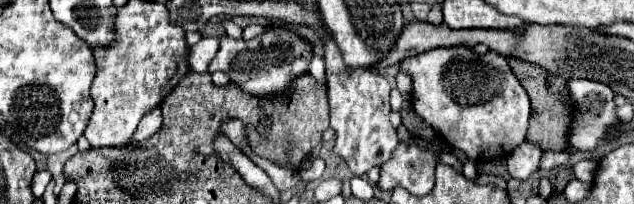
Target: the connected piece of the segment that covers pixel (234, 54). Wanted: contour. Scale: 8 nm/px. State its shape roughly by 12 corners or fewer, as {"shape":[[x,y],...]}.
{"shape":[[287,26],[219,38],[209,72],[247,94],[281,94],[313,46]]}

